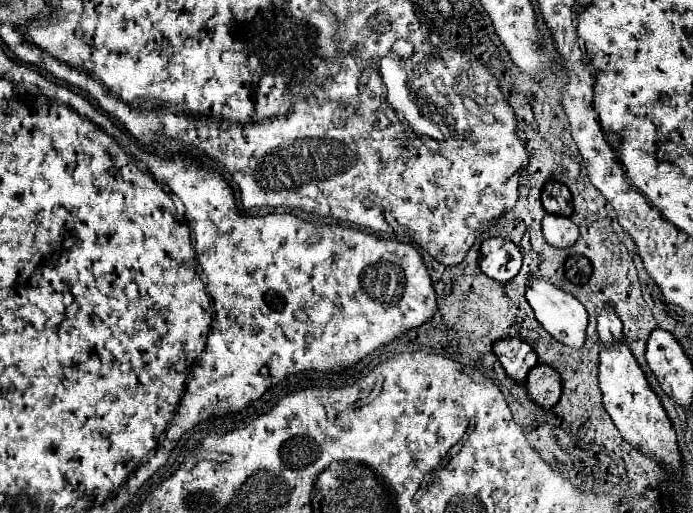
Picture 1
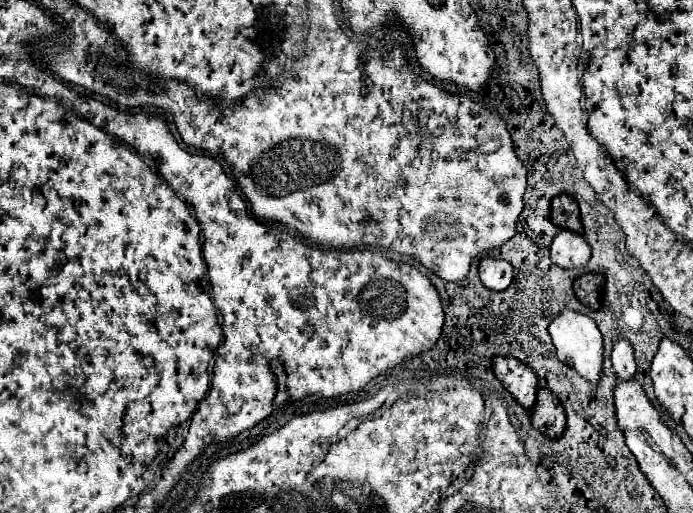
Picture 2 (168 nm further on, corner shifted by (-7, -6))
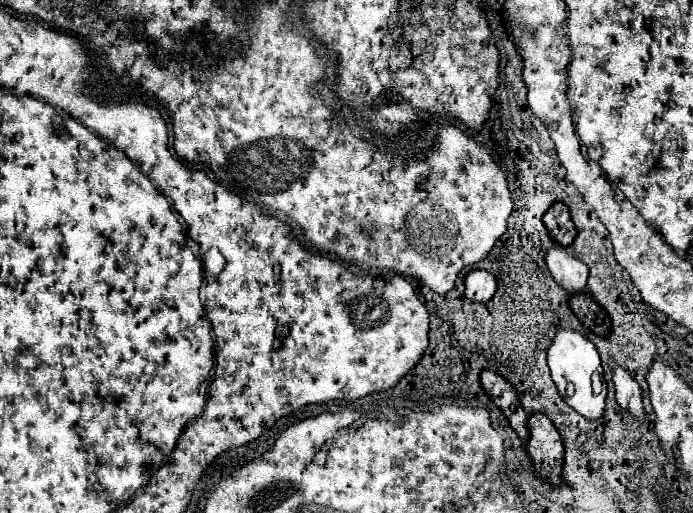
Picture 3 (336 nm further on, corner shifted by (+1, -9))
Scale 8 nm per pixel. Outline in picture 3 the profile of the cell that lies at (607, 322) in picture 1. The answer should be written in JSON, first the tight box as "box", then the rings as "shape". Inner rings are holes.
{"box":[612,365,644,421],"shape":[[[616,365],[612,371],[614,371],[612,381],[616,385],[616,399],[618,399],[620,407],[630,411],[636,419],[642,421],[644,409],[642,409],[642,389],[640,389],[640,385],[620,365]]]}

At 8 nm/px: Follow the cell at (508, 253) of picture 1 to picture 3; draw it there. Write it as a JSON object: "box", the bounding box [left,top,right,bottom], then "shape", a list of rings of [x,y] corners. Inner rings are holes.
{"box":[466,269,496,303],"shape":[[[472,269],[466,275],[466,297],[486,303],[496,293],[496,277],[484,269]]]}

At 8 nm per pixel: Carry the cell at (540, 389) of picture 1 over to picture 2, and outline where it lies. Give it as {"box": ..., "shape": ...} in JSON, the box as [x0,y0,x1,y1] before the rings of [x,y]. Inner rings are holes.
{"box":[532,390,566,440],"shape":[[[538,390],[538,398],[532,408],[532,426],[552,440],[564,434],[566,416],[560,400],[552,392]]]}

